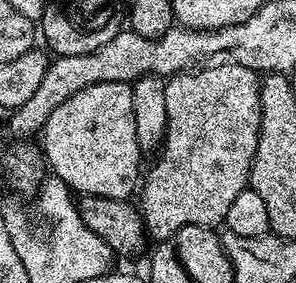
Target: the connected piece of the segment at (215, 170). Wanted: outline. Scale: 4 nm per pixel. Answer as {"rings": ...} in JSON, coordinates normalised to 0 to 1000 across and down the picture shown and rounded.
{"rings":[[[764,233],[595,272],[605,290],[578,272],[561,279],[571,325],[557,332],[571,339],[551,357],[578,389],[557,477],[578,516],[557,636],[527,668],[557,693],[517,696],[510,746],[490,756],[500,823],[537,848],[557,841],[571,799],[618,777],[686,777],[686,802],[720,806],[720,777],[750,788],[764,774],[760,735],[787,721],[801,678],[821,675],[814,650],[841,650],[828,622],[848,622],[875,466],[895,428],[895,360],[885,343],[875,350],[878,265],[865,251]]]}

